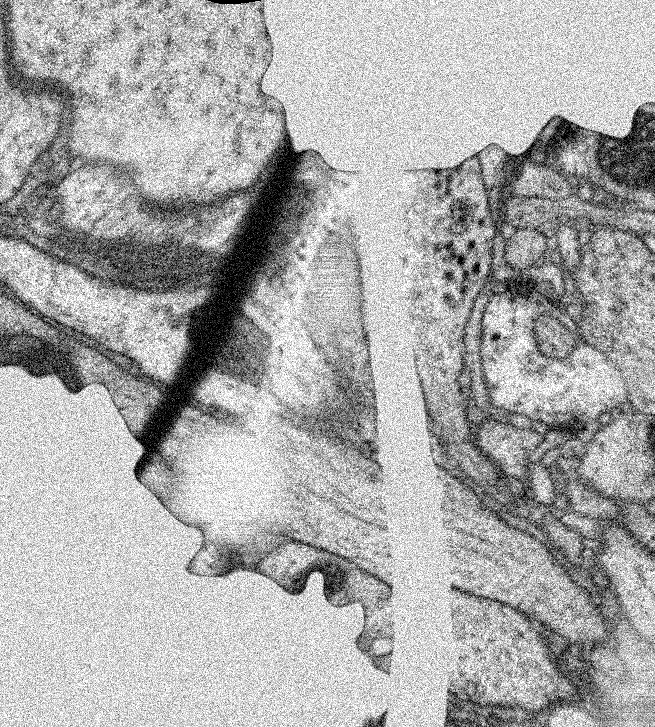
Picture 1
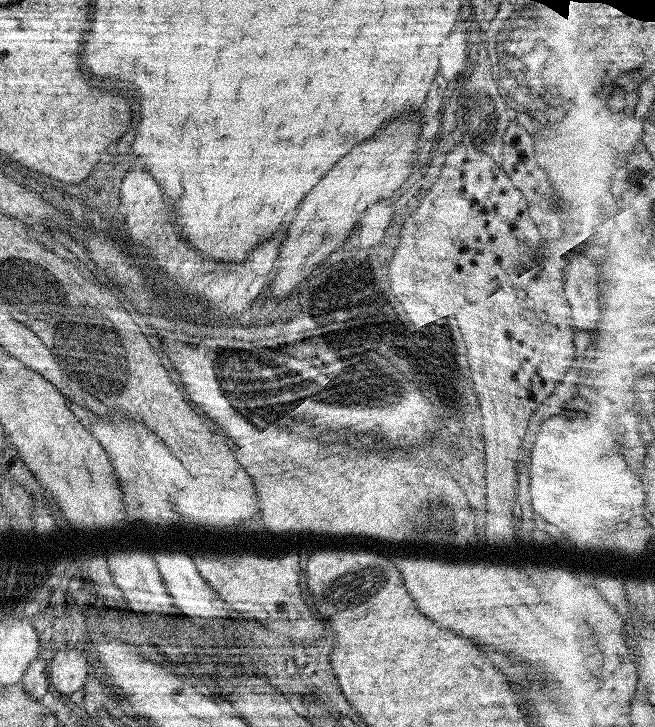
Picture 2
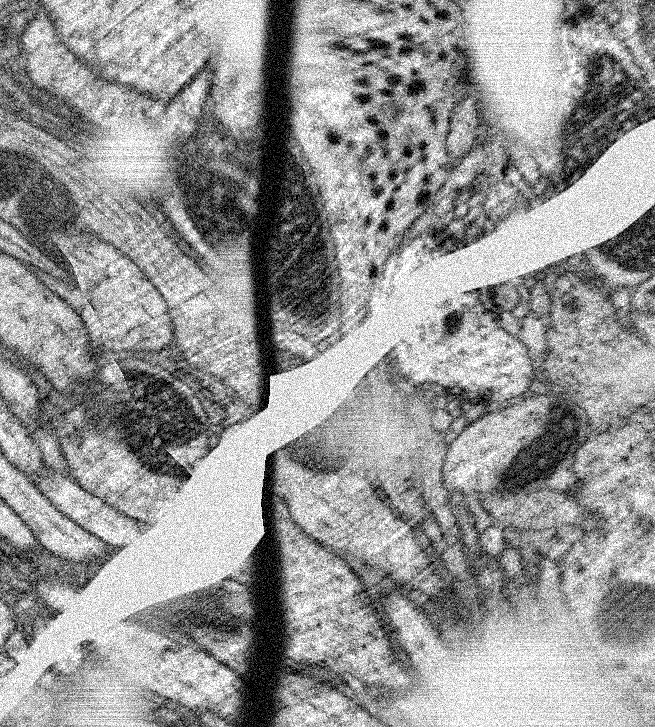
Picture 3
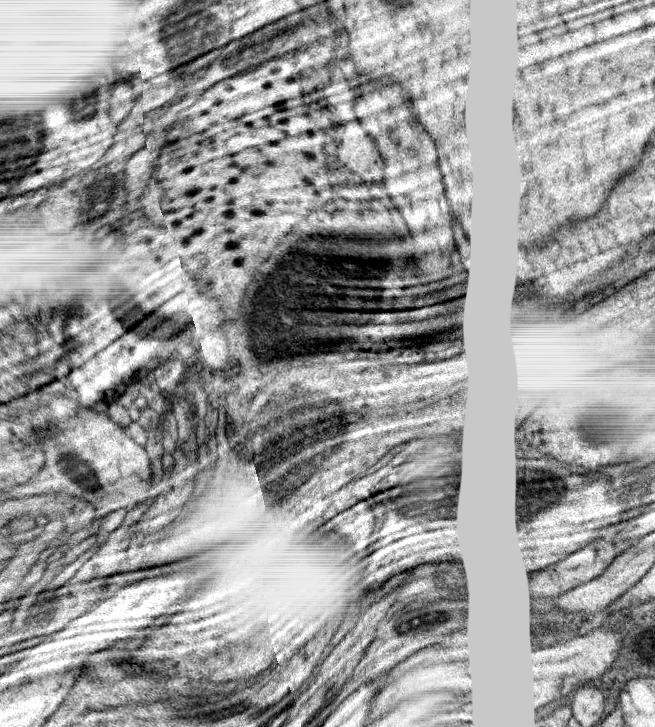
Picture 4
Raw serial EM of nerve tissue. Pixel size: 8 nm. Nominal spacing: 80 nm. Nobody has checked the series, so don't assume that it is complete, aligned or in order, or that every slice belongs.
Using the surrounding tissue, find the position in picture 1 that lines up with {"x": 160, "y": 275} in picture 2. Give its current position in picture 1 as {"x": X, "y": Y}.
{"x": 103, "y": 272}

